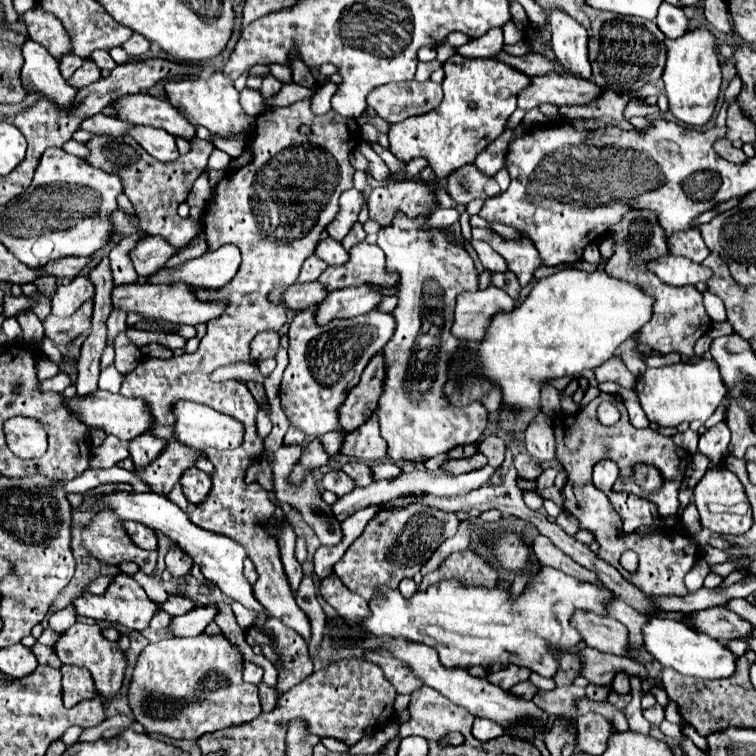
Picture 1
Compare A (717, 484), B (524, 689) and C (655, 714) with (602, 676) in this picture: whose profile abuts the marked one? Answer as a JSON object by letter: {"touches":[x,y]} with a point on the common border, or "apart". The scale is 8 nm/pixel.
{"A":"apart","B":"apart","C":"apart"}

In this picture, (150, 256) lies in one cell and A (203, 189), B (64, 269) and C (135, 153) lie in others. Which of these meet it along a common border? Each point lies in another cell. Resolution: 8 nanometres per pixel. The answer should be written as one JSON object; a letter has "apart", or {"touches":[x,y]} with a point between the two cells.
{"A":"apart","B":"apart","C":{"touches":[163,238]}}

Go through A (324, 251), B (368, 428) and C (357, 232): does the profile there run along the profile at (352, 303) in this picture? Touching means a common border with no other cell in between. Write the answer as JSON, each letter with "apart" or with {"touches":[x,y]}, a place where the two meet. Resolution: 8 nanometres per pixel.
{"A":"apart","B":"apart","C":"apart"}

